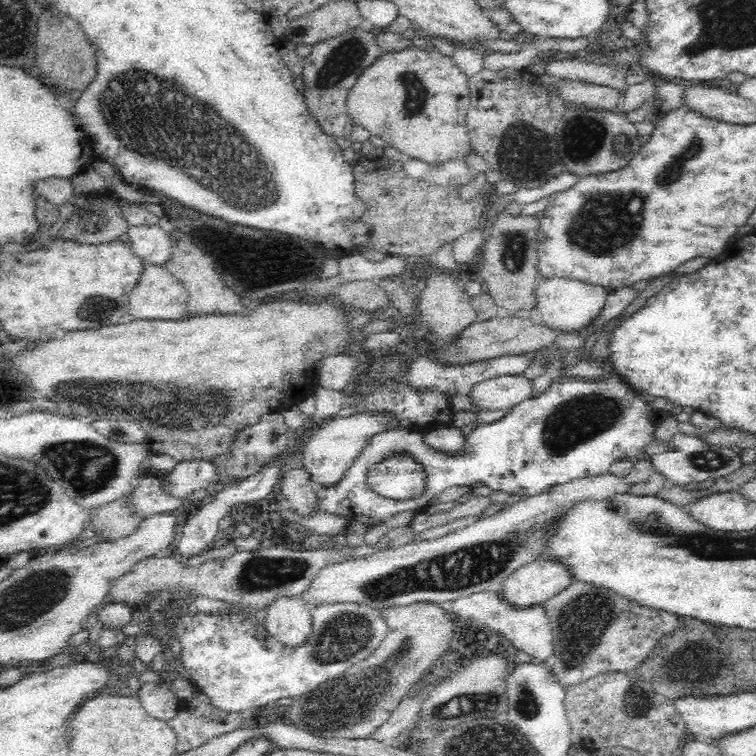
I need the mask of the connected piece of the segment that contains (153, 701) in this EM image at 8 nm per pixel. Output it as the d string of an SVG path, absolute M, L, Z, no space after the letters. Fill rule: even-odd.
M142 678L136 698L148 716L161 721L168 721L176 716L179 701L170 687L161 682L146 681Z

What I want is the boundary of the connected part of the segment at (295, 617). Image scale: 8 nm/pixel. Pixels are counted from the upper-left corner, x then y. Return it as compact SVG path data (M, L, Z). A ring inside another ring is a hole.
M280 596L263 609L264 626L267 634L286 646L305 642L310 634L312 605L305 599L294 596Z

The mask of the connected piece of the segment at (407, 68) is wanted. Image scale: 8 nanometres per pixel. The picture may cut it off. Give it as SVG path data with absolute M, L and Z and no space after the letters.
M414 48L384 52L349 90L351 120L392 147L430 163L462 159L470 151L464 128L468 112L468 78L438 50Z

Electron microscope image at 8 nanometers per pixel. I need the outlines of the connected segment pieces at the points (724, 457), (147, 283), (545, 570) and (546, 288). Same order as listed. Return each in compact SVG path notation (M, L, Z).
M674 432L668 441L669 449L665 453L654 455L652 460L655 471L662 472L669 484L675 486L688 485L691 482L702 483L709 478L724 478L744 466L741 452L735 453L731 447L706 444L696 435L687 435L684 432Z
M145 264L139 285L129 296L129 314L147 321L183 321L190 318L188 291L166 268Z
M534 559L504 578L495 592L504 605L520 610L542 605L570 583L562 565L550 559Z
M540 276L533 289L536 307L543 322L552 328L558 330L561 328L564 332L570 329L580 330L580 328L588 326L596 318L596 314L602 310L609 293L610 291L602 286L561 276L552 276L552 278Z

